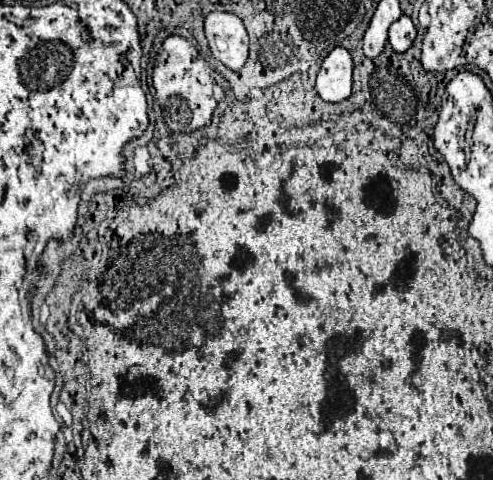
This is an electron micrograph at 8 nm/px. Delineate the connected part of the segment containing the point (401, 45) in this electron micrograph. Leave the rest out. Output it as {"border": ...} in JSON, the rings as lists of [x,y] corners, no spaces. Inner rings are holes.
{"border":[[[402,16],[400,20],[396,20],[390,26],[390,38],[388,40],[396,52],[406,52],[412,46],[414,38],[416,38],[416,28],[408,16]]]}

